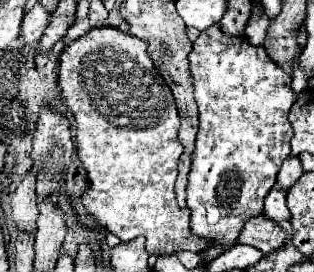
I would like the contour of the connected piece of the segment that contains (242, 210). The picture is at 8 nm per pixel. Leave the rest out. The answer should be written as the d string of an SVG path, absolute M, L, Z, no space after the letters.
M219 23L211 25L209 29L205 29L197 41L193 43L193 49L189 53L189 71L191 71L191 77L193 77L193 87L195 87L195 103L199 107L199 131L197 131L197 145L195 145L195 151L191 155L191 171L189 171L189 185L187 185L187 207L191 209L191 231L199 237L205 237L205 239L211 239L213 245L225 245L225 249L231 249L235 245L235 239L241 231L241 227L255 215L261 215L263 213L263 199L265 195L271 191L271 187L275 185L275 179L277 179L277 173L281 169L281 163L289 157L291 153L291 147L289 147L289 141L293 137L293 127L287 119L289 115L289 107L293 105L293 99L295 99L295 93L291 89L291 75L285 73L281 67L277 67L265 53L263 47L255 47L251 43L245 41L243 35L237 35L237 37L229 37L221 31Z

